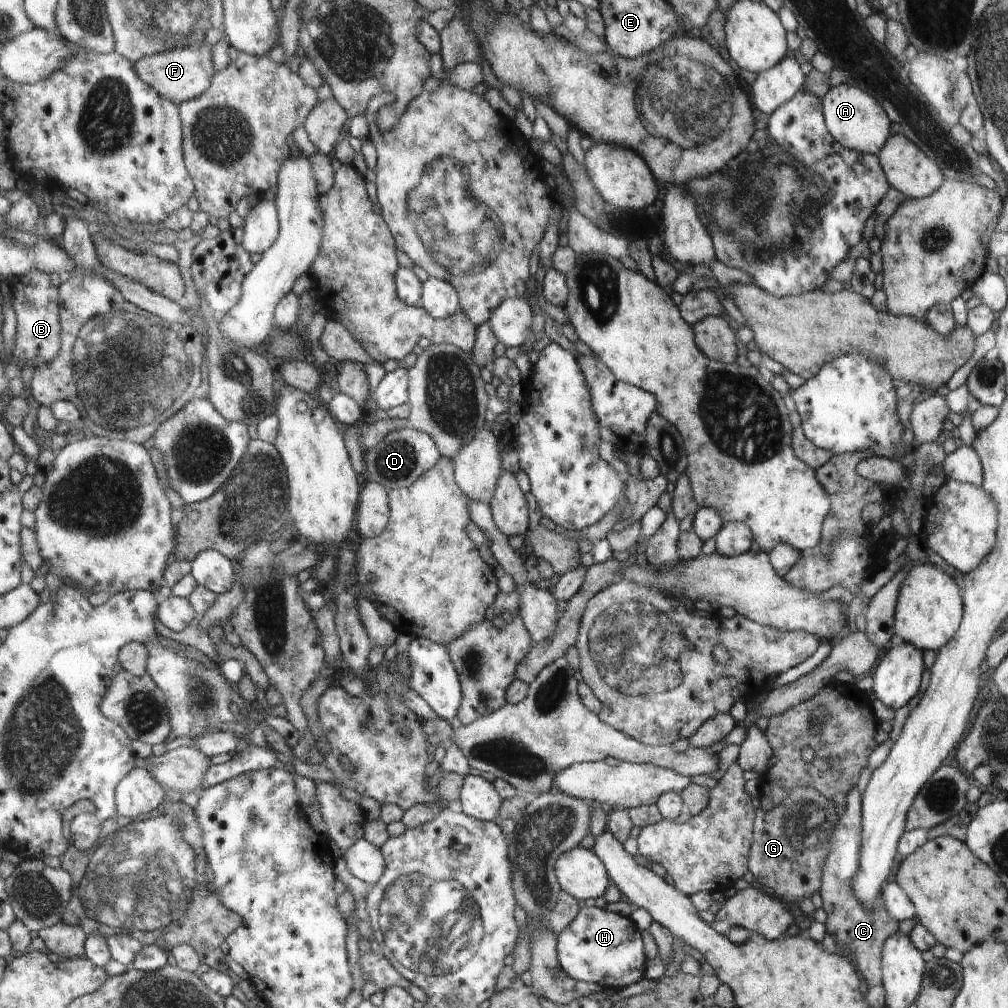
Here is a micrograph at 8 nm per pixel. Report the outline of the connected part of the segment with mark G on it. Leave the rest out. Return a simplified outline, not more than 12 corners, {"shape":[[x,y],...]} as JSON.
{"shape":[[809,786],[758,809],[749,869],[787,901],[821,887],[841,812]]}

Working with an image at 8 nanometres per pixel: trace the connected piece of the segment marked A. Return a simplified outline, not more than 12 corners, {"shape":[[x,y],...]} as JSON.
{"shape":[[839,84],[825,122],[850,150],[878,154],[891,119],[867,91]]}

